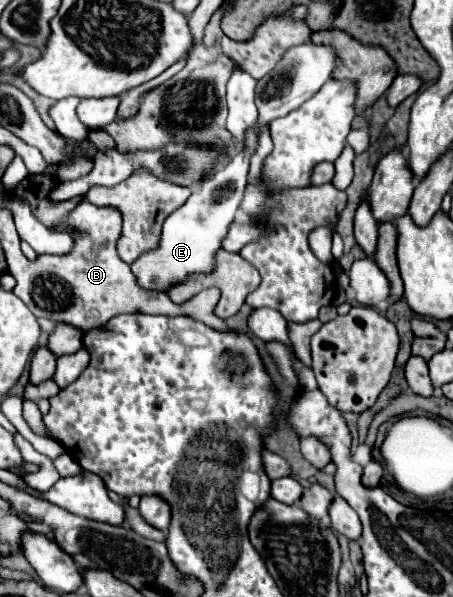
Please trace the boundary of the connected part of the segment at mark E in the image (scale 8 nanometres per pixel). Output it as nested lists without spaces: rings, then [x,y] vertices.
[[[250,152],[234,154],[230,164],[218,170],[212,178],[194,188],[184,206],[174,210],[162,226],[158,248],[144,252],[132,262],[132,272],[138,286],[148,292],[168,292],[170,288],[184,284],[192,274],[214,272],[216,252],[222,248],[222,240],[228,234],[228,226],[234,222],[236,210],[242,204],[246,190],[246,174],[250,166]]]

